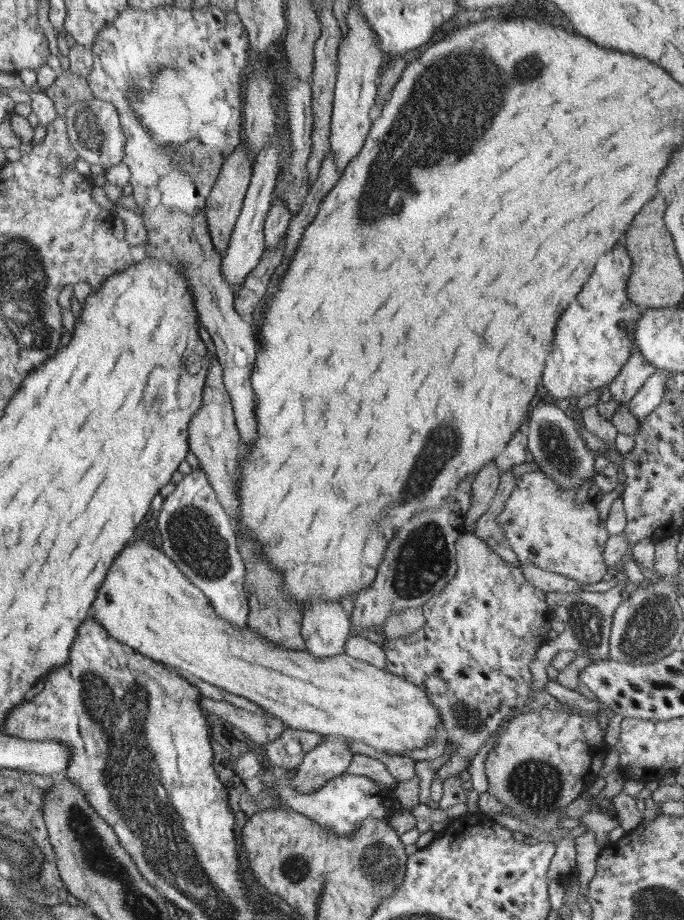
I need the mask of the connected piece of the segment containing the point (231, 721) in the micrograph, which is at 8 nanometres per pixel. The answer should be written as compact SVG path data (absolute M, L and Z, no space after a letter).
M199 697L198 707L205 708L225 720L229 726L240 730L252 743L265 745L273 742L287 726L271 714L265 712L247 712L225 701L217 701L209 697Z

